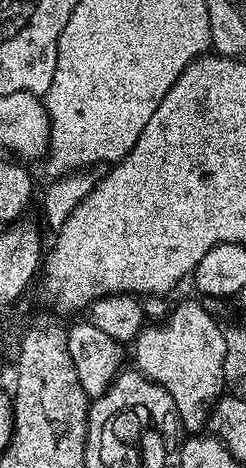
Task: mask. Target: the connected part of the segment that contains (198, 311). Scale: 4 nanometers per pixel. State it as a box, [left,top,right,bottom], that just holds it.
[131,300,227,434]

